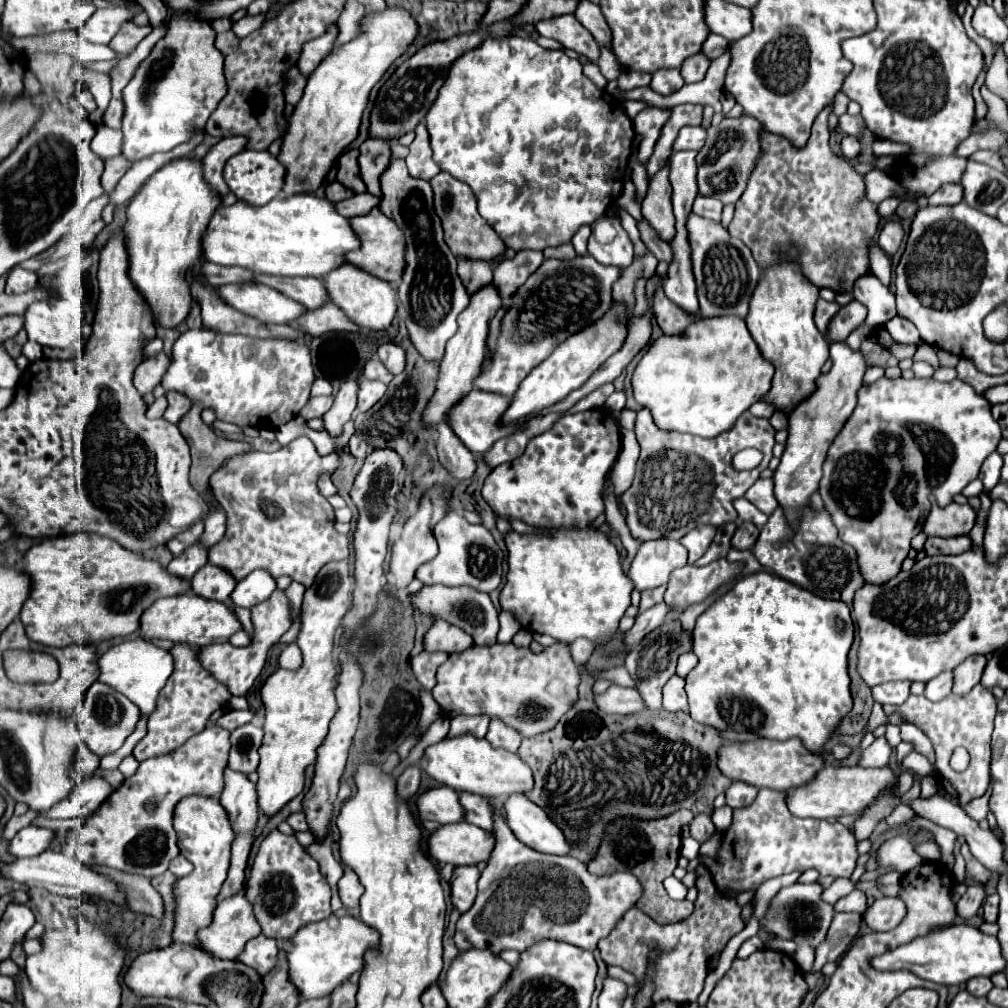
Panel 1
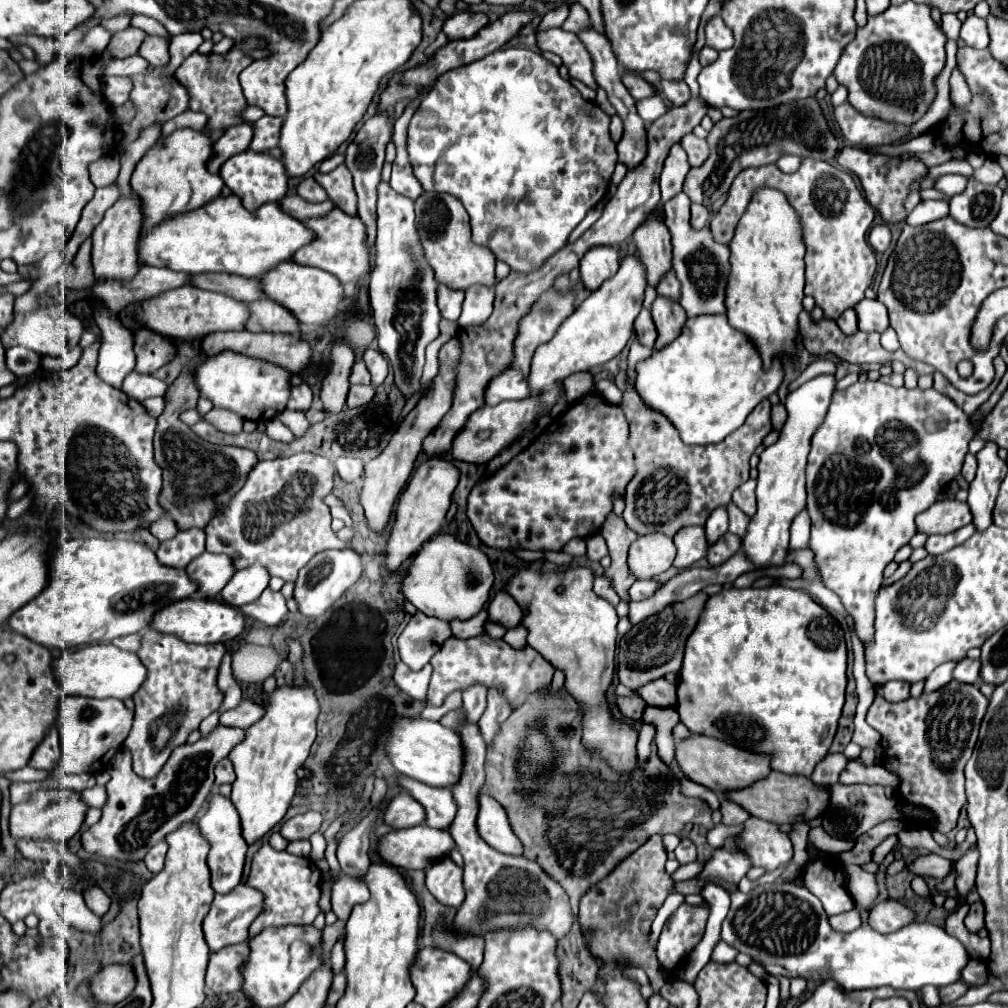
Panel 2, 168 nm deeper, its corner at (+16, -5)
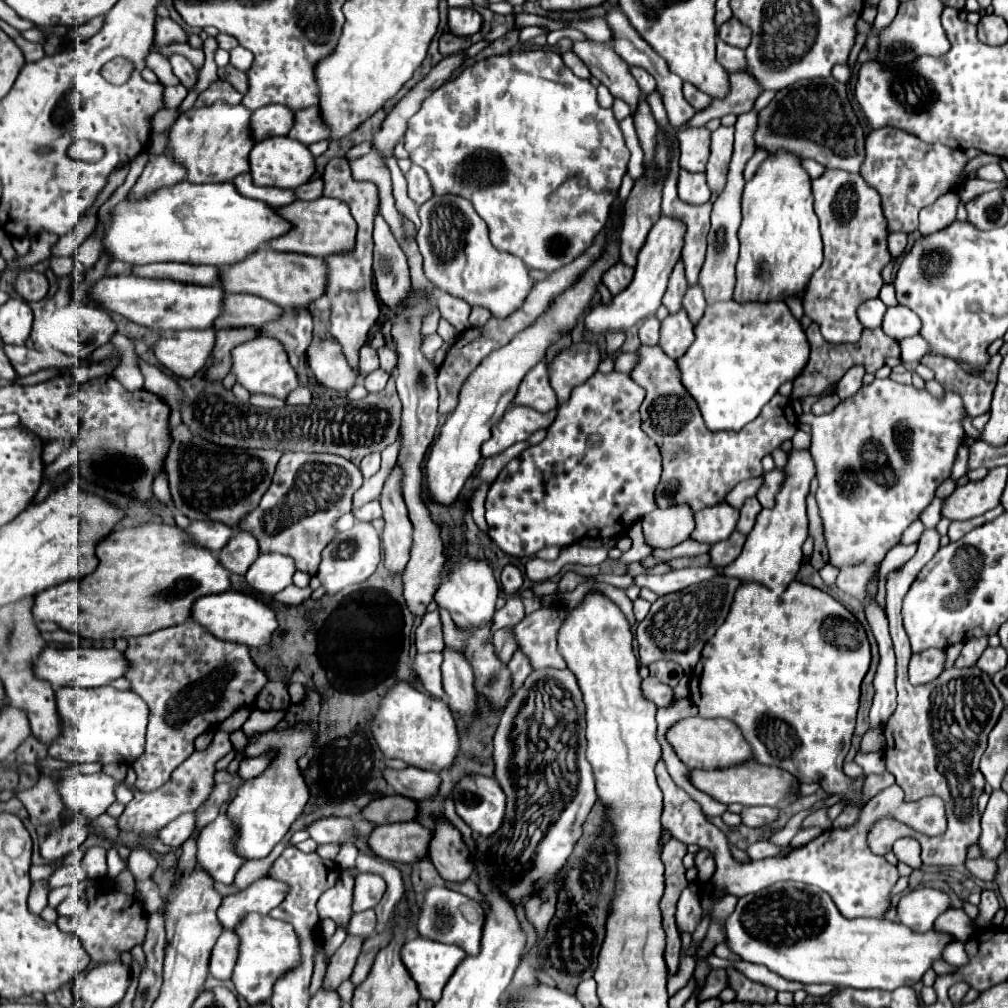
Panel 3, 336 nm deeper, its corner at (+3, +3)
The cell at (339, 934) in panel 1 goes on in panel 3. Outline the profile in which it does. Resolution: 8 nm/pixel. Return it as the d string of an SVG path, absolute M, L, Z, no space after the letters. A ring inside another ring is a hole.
M259 913L247 915L235 931L241 939L239 959L233 971L233 983L237 987L237 993L249 1005L267 1003L273 995L277 979L281 979L283 975L301 965L301 943L297 939L297 933L293 931L293 925Z

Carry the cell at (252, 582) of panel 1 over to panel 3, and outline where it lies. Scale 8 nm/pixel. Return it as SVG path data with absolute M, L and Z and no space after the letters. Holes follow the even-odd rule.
M263 553L249 567L245 579L255 591L263 595L275 595L283 591L287 585L291 585L293 573L295 573L293 559L279 553Z

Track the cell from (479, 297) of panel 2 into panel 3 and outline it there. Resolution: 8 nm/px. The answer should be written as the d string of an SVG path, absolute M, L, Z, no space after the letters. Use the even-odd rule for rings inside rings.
M475 307L469 315L469 323L471 327L483 327L489 321L489 311L485 311L485 307Z

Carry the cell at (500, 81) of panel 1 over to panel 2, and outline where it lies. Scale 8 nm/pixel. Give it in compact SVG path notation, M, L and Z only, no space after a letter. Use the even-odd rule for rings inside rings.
M506 47L498 49L478 61L472 61L468 65L456 67L440 75L432 87L432 91L422 99L420 107L416 109L414 117L410 119L408 125L408 135L406 135L406 147L408 147L408 159L414 169L416 179L420 181L424 191L436 191L436 193L450 193L456 199L462 201L470 215L470 225L472 225L472 241L478 245L488 247L498 261L504 261L512 271L516 273L532 273L540 269L556 251L566 247L570 233L576 229L576 225L586 217L586 213L606 197L610 177L614 173L614 167L618 163L616 155L616 143L612 141L608 133L610 117L590 101L584 101L580 91L568 83L566 79L560 77L558 67L552 65L548 59L544 59L540 53L520 49L520 47ZM564 195L574 195L572 203L564 203Z

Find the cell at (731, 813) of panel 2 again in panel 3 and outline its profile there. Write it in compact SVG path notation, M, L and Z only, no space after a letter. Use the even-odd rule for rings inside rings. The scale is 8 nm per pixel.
M745 807L741 811L741 821L747 827L765 827L773 823L779 815L779 809L773 807Z

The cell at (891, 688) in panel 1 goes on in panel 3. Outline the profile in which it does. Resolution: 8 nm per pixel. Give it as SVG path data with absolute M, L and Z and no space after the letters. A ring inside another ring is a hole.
M927 649L923 653L915 653L909 661L909 681L913 685L923 685L933 681L943 671L945 651Z

